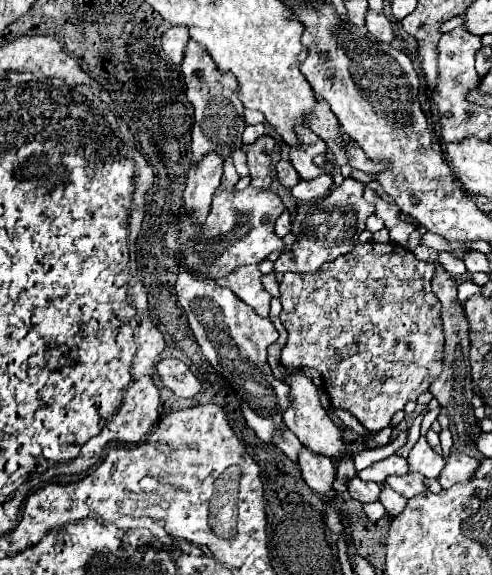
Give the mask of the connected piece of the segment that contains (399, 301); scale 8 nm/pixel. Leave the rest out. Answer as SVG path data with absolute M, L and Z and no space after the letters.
M365 242L365 244L357 244L349 254L345 254L345 256L337 256L335 260L331 260L331 262L327 262L327 264L323 264L317 272L313 272L313 274L291 274L291 272L287 272L285 276L283 276L283 282L279 284L279 290L281 290L281 304L283 304L283 312L281 312L281 322L283 322L283 326L285 326L285 330L289 332L289 338L287 338L287 344L283 346L283 350L281 350L281 362L283 362L283 366L285 368L293 368L293 366L307 366L307 368L315 368L321 376L323 376L323 386L325 386L325 390L327 390L327 394L329 394L329 400L331 400L331 406L333 408L339 408L339 410L345 410L345 412L349 412L349 414L353 414L365 428L369 428L369 430L373 430L373 432L377 432L377 430L383 430L385 426L389 426L389 422L391 422L391 418L393 418L393 414L397 412L397 410L403 410L403 406L409 402L409 400L417 400L417 396L419 394L423 394L423 392L427 392L429 390L429 386L433 384L431 380L435 380L435 376L439 376L439 372L441 372L441 368L443 368L443 328L441 328L441 304L439 304L439 300L435 298L435 294L431 292L431 276L433 276L433 272L429 274L429 278L427 278L427 262L423 262L423 260L417 260L413 254L411 254L411 250L407 250L407 248L403 248L403 246L399 246L399 244L395 244L395 242L385 242L385 244L381 244L381 242Z

